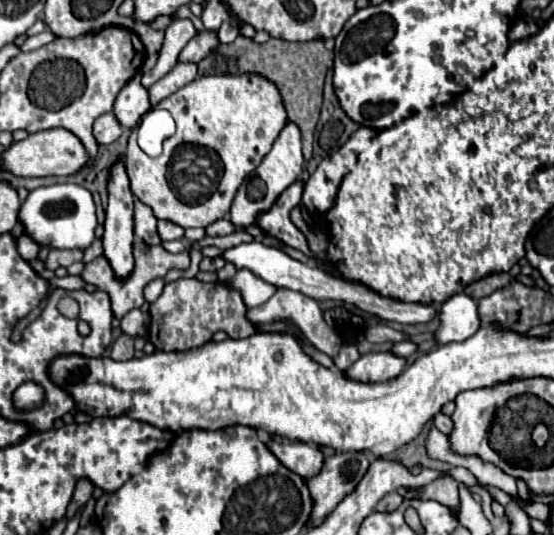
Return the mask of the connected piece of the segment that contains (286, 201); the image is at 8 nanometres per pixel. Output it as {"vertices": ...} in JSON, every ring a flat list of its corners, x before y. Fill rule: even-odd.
{"vertices":[[294,182,290,188,286,188,278,200,274,202,274,206,268,210,268,212,262,212,256,220,256,224,260,226,262,232,266,232,268,236,274,236,278,238,280,242,296,248,296,250,302,250,304,254,310,254,308,250,308,244,306,244,306,238,304,234,292,224,290,220,290,210,300,202,302,198,302,186,304,182]]}

